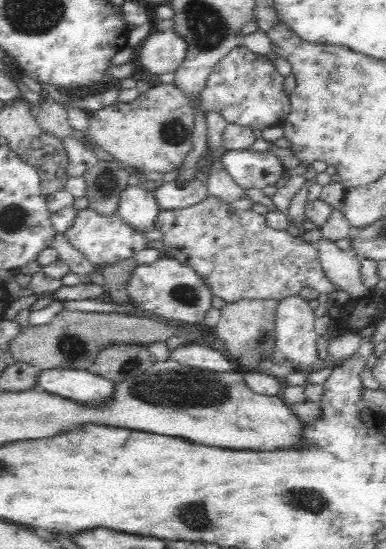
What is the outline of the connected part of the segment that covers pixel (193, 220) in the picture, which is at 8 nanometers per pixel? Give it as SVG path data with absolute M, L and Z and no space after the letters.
M210 194L188 208L160 211L154 228L162 232L164 249L161 255L179 260L193 268L208 285L211 293L226 303L240 300L276 300L276 303L280 303L288 299L288 296L298 295L306 286L314 288L318 294L332 294L336 290L322 270L317 248L302 240L297 232L270 228L266 217L254 209L244 212L230 211L228 202Z

